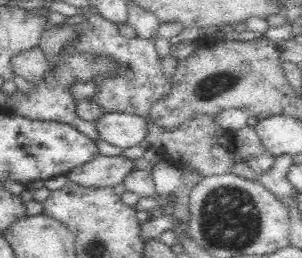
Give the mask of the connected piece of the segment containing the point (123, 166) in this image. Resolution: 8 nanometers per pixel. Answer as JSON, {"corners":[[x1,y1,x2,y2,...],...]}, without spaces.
{"corners":[[98,153,97,157,73,168,64,176,67,182,81,187,114,187,122,183,125,175,134,167,133,160,124,155,109,157]]}

